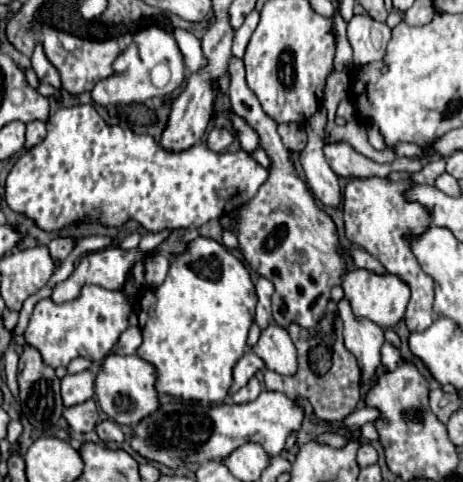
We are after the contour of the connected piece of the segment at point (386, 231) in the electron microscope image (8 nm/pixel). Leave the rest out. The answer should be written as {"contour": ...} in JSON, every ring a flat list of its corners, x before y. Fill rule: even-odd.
{"contour":[[368,177,368,179,354,179,344,189,344,223,346,223,346,237,350,243,366,249,372,257,376,257,388,273,400,275,410,291,410,303,406,309,406,325,410,331,424,331,434,323,434,283,432,277,428,277,416,257,410,251,410,245,402,239,404,233,418,235,430,225,428,213,418,203,408,203,404,199,404,191,408,189,410,181,392,183,384,177]]}

